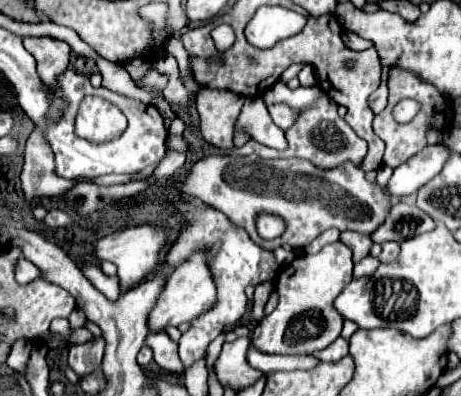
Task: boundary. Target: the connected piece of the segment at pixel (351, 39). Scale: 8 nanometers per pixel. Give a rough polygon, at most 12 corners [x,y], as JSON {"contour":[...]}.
{"contour":[[343,31],[344,43],[354,51],[374,46],[371,41],[355,33]]}

